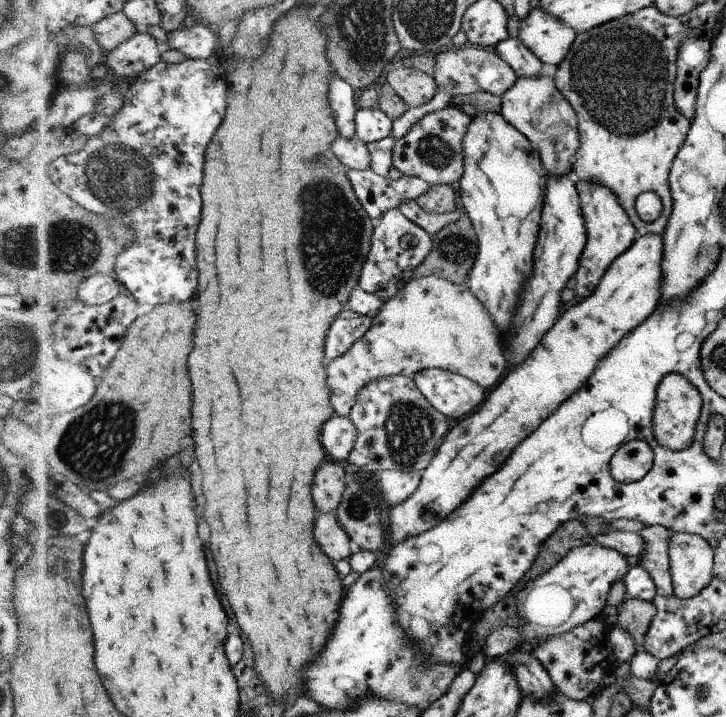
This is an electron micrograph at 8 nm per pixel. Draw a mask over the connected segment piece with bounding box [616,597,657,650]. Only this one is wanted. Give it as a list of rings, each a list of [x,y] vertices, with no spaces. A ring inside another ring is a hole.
[[[626,597],[623,604],[617,609],[619,615],[616,626],[627,630],[636,642],[638,650],[641,650],[644,646],[646,632],[648,632],[650,623],[656,614],[656,606],[653,602]]]

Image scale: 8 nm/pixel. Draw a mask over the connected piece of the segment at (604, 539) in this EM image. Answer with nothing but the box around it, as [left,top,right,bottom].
[592,528,646,568]

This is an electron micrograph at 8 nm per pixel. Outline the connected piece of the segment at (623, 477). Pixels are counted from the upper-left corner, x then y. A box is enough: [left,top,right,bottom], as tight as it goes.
[611,439,655,483]

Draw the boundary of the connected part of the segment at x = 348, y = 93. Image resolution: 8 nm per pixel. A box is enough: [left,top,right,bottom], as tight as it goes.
[328,74,358,138]

